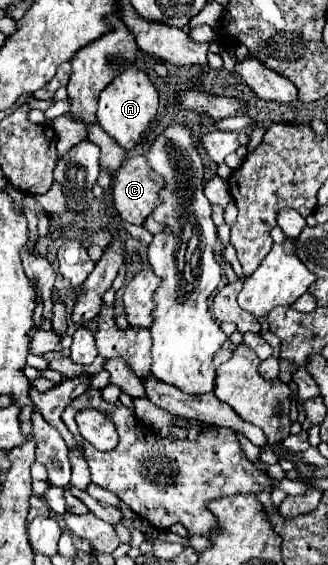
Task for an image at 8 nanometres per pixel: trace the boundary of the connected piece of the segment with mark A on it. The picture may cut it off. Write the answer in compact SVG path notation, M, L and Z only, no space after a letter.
M125 66L123 74L117 76L99 96L97 122L125 152L129 152L145 138L157 114L157 108L159 108L159 96L147 74L143 70L137 70L135 66Z

